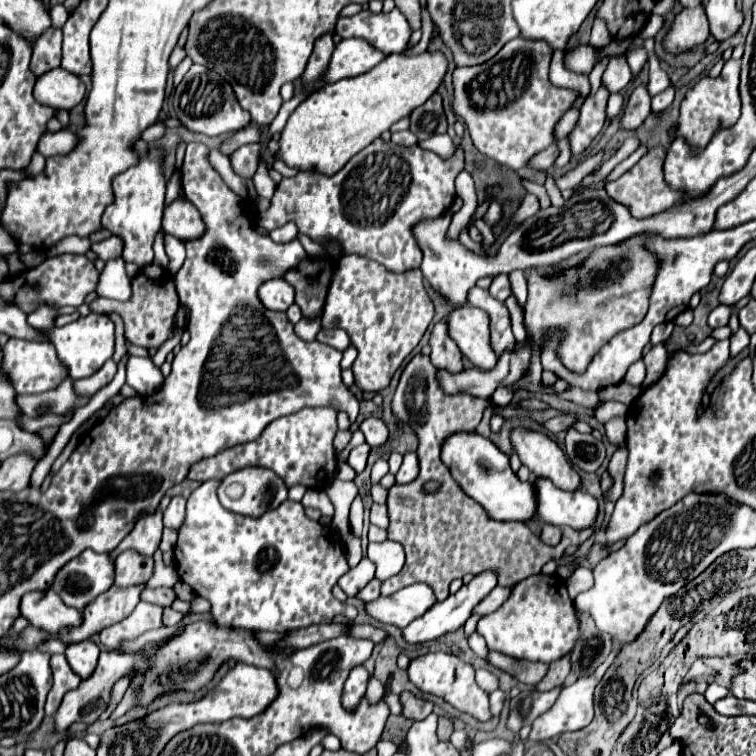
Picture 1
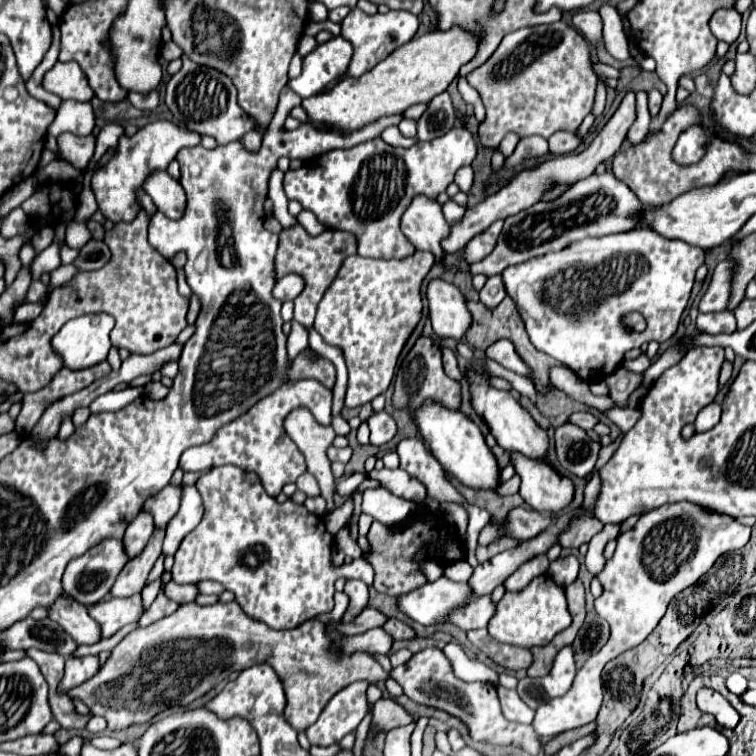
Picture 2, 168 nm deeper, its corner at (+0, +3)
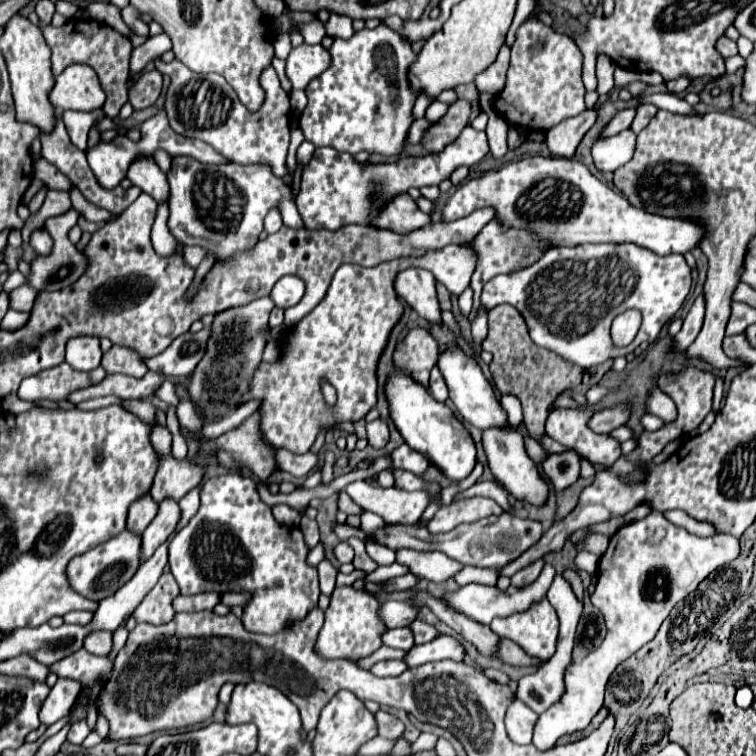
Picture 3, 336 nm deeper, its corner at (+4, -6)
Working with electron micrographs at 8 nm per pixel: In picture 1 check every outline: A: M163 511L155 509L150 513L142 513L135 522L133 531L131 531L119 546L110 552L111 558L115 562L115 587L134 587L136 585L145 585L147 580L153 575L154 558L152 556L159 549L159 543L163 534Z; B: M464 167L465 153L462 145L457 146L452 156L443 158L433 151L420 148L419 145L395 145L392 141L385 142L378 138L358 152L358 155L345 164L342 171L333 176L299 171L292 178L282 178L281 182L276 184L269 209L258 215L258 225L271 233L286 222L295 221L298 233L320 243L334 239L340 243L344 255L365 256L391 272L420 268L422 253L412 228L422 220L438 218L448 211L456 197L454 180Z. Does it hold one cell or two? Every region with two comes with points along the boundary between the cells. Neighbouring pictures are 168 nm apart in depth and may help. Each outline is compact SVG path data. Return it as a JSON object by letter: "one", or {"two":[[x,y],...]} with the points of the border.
{"A":{"two":[[151,557],[141,554],[134,548],[129,548],[123,550],[114,559]]},"B":"one"}

